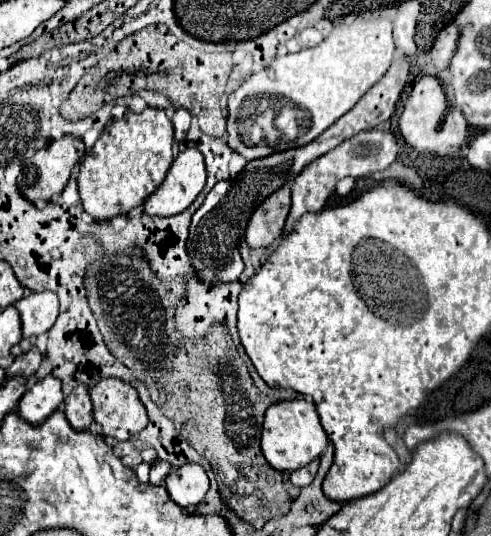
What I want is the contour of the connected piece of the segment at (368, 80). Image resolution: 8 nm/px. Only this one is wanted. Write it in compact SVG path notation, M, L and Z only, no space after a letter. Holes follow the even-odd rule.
M355 16L351 22L337 26L319 46L301 50L297 54L285 54L275 58L269 68L259 74L253 74L245 80L231 96L229 96L229 118L227 118L227 132L229 132L229 146L239 152L245 160L265 158L277 150L285 150L291 146L303 146L315 140L323 130L327 130L333 122L337 122L343 114L347 114L357 100L387 72L391 58L395 52L393 36L391 36L391 22L387 18L365 18ZM265 96L281 96L289 104L305 110L309 114L309 128L307 132L293 140L291 146L269 146L269 144L255 144L247 146L243 140L243 122L255 116L257 100Z

